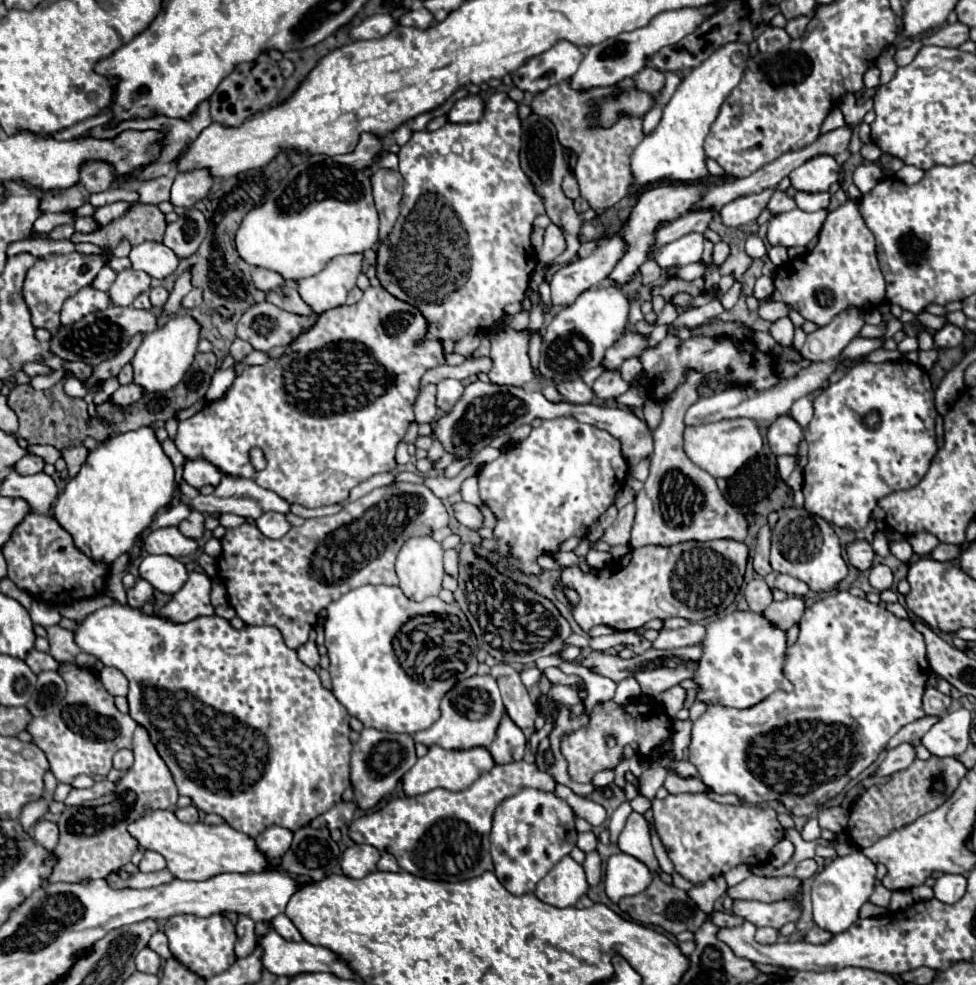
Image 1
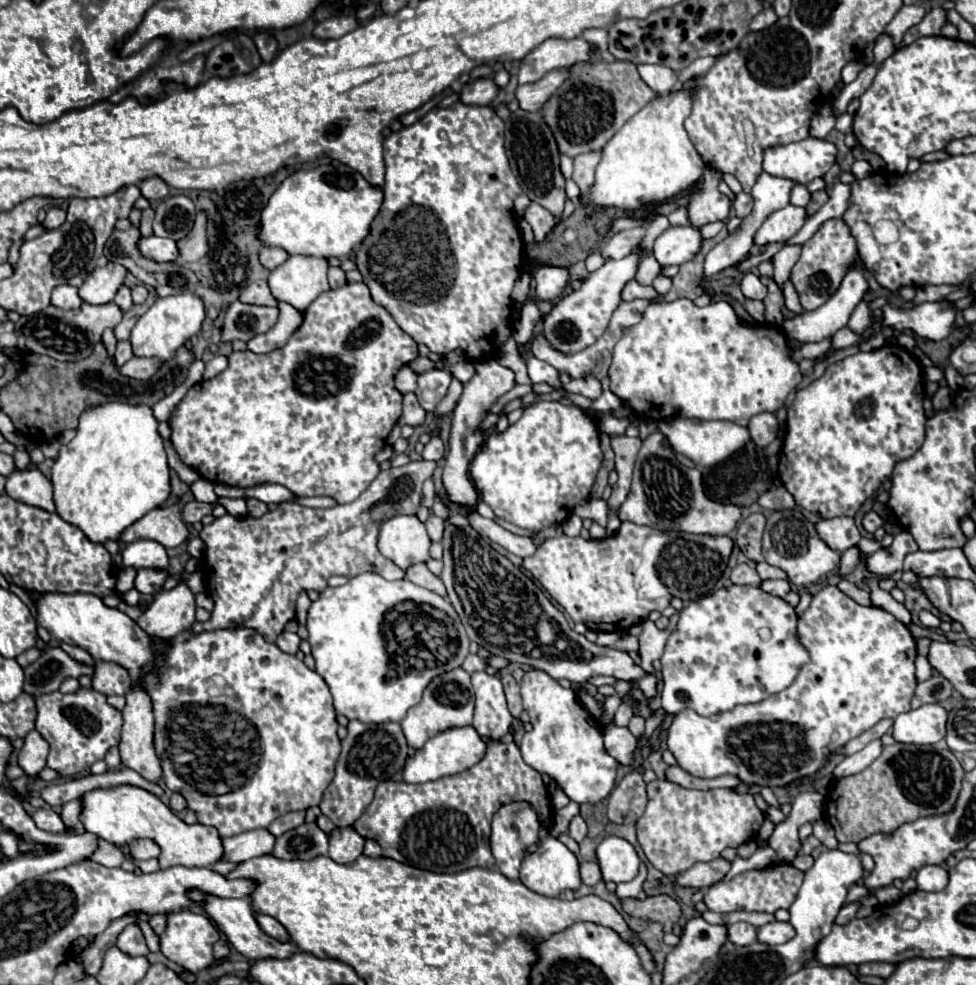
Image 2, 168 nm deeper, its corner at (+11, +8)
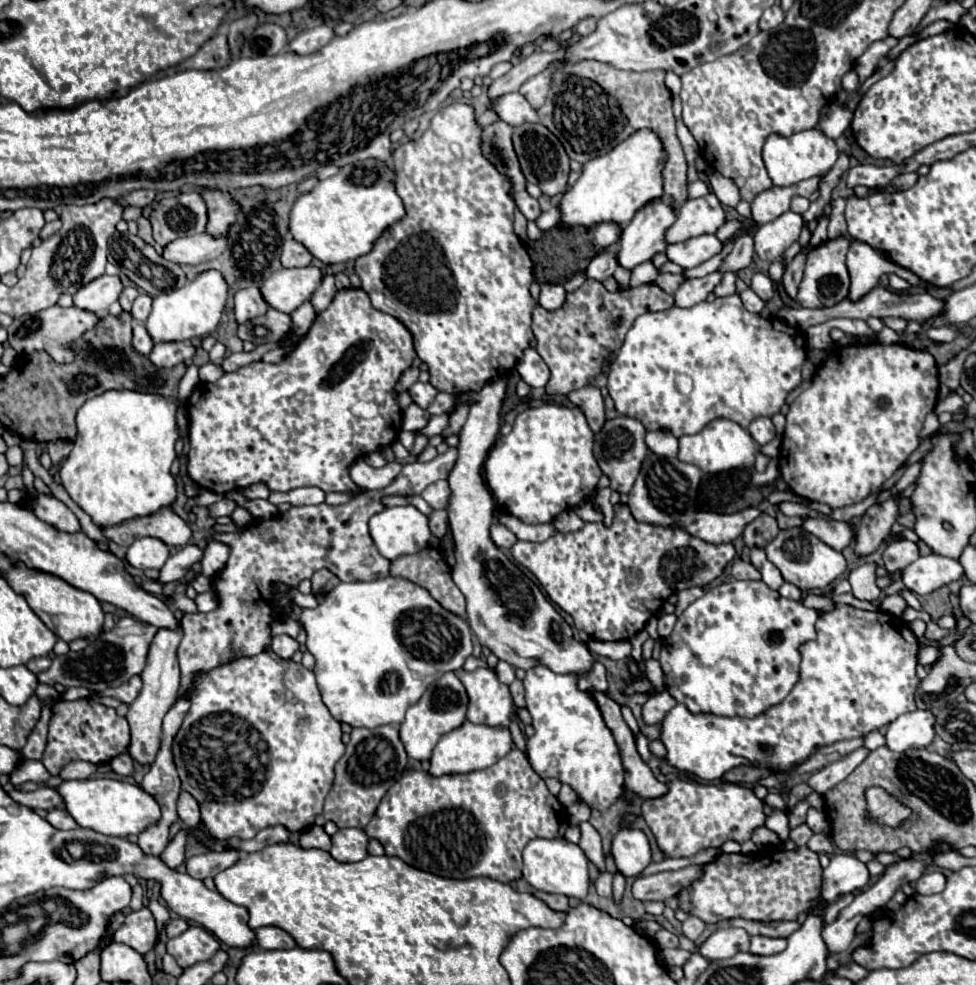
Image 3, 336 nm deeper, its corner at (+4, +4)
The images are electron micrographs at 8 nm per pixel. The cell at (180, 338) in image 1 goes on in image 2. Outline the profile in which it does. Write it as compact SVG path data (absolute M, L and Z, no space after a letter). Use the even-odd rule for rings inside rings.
M193 292L157 298L149 306L149 310L137 320L131 332L133 352L137 356L159 356L161 360L169 360L179 346L183 346L191 336L195 336L201 330L203 320L205 320L203 300Z

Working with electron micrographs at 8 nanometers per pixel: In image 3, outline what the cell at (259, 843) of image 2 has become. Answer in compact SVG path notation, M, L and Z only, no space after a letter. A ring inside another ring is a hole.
M222 850L222 852L206 852L186 860L186 870L192 878L204 880L208 876L216 876L220 870L234 866L240 860L240 850Z

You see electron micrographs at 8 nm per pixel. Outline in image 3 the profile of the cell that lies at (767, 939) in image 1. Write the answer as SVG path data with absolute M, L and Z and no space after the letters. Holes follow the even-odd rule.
M718 928L702 946L700 954L708 960L730 958L738 952L746 952L750 946L750 934L744 928Z

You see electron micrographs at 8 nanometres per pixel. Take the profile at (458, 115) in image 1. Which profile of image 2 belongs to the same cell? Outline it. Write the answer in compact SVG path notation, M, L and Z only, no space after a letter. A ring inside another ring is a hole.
M479 78L461 90L461 102L473 106L487 106L499 96L501 88L493 78Z

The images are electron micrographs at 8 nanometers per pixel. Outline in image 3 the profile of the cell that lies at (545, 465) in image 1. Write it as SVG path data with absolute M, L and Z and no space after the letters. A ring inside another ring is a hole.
M544 404L528 408L516 416L514 428L508 436L500 436L484 462L484 476L496 502L526 524L548 524L558 514L572 510L582 500L590 498L600 480L600 466L594 458L594 432L578 408L558 404Z

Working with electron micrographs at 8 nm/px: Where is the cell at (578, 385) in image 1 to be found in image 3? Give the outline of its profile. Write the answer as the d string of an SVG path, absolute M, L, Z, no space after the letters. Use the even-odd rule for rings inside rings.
M534 348L524 350L520 362L516 364L516 370L532 388L544 388L548 384L548 366Z

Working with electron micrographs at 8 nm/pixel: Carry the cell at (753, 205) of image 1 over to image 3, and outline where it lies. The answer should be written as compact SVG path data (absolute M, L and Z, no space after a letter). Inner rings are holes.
M708 192L702 198L688 200L680 206L676 222L666 232L666 242L684 242L694 236L714 234L726 222L724 208L714 192Z

